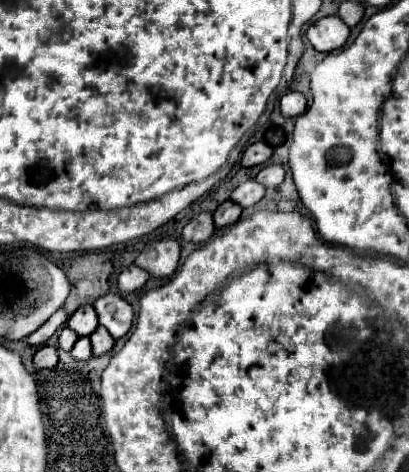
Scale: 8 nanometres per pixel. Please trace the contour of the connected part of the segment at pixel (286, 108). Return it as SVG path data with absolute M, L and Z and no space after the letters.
M287 92L281 96L281 114L283 116L301 116L307 108L307 100L301 92Z

